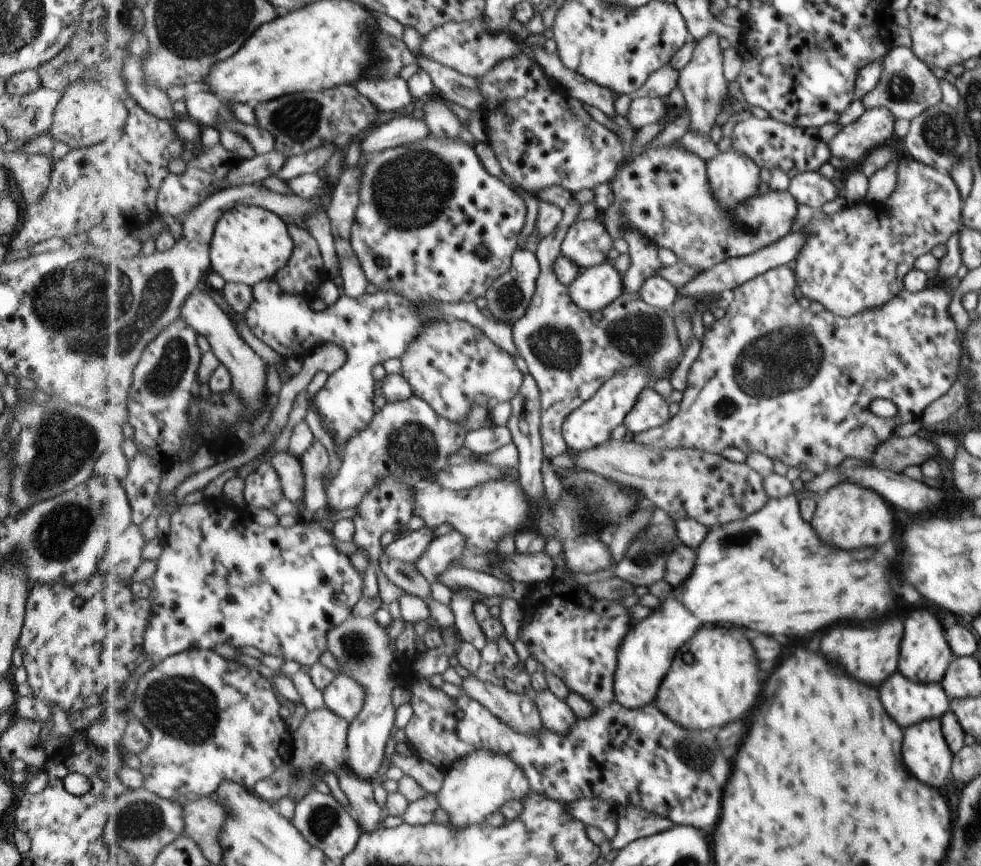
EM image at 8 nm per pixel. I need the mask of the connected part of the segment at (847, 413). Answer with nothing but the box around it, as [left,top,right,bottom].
[634,263,962,476]

